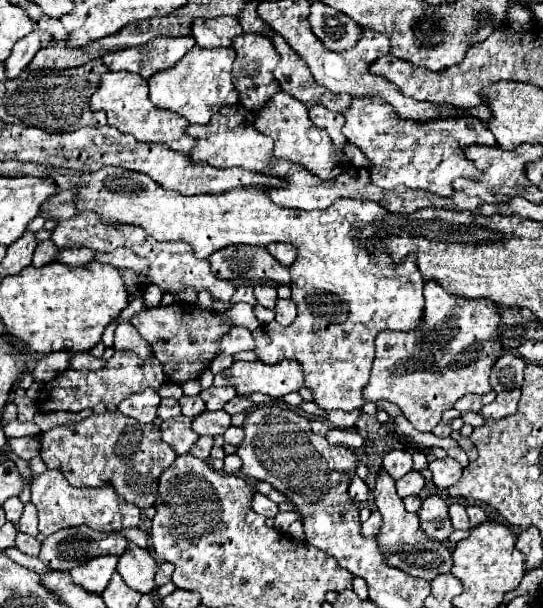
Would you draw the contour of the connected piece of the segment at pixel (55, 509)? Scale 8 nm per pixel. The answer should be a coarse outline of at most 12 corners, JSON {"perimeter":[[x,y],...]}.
{"perimeter":[[60,471],[32,481],[40,533],[140,523],[112,487],[72,487]]}

